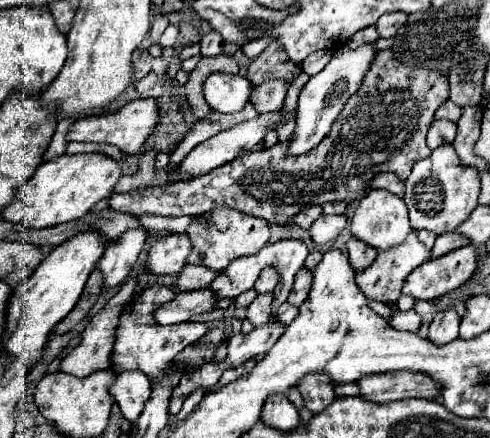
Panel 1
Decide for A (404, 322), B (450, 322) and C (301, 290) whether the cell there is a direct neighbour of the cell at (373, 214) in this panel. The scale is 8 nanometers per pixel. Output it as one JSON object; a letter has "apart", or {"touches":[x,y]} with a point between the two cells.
{"A":"apart","B":"apart","C":"apart"}

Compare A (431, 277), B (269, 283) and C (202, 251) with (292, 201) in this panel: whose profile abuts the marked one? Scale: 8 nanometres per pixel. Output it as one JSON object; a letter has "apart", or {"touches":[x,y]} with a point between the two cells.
{"A":"apart","B":"apart","C":{"touches":[234,209]}}

